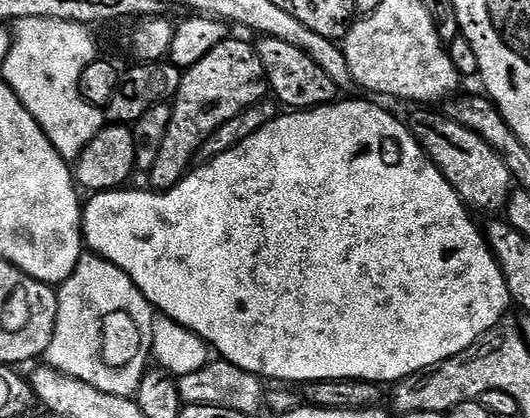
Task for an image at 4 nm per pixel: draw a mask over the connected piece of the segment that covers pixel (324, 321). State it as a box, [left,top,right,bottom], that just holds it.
[82,101,512,384]

